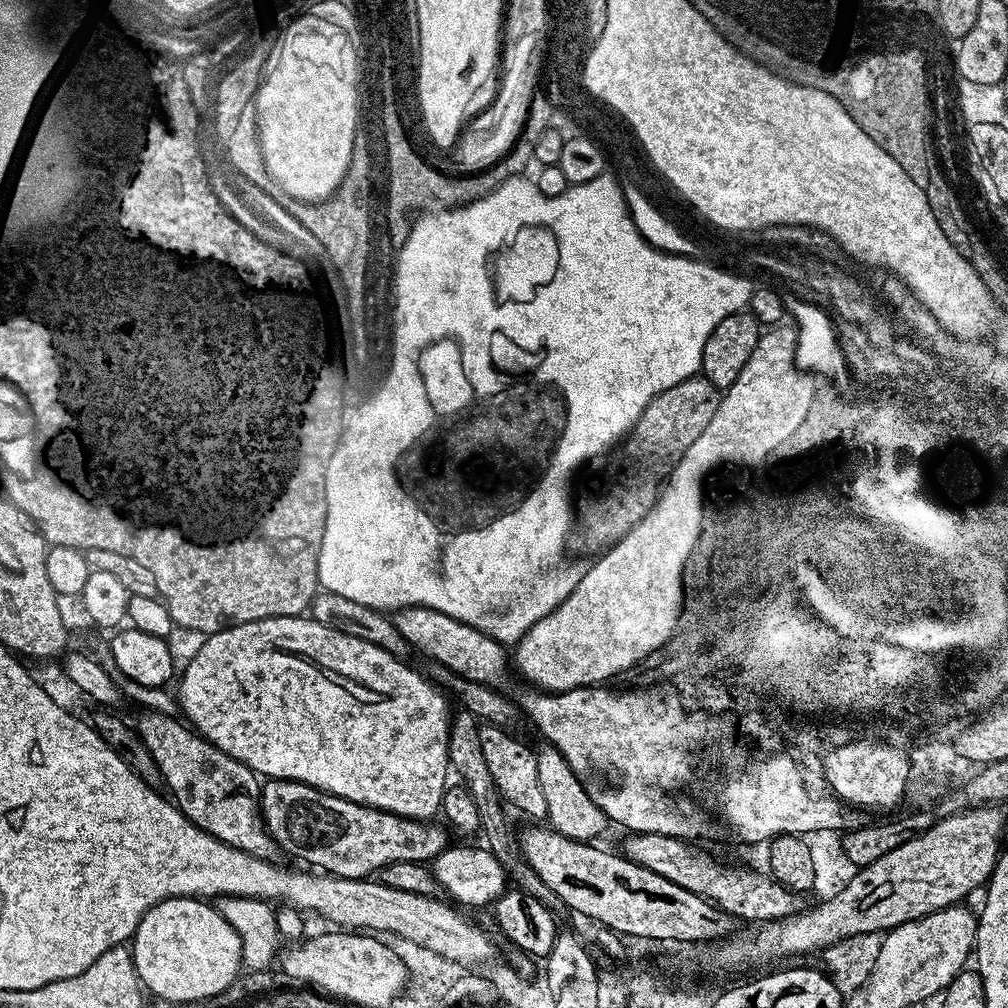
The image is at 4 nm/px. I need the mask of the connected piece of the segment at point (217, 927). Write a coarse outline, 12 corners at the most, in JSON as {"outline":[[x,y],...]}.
{"outline":[[175,896],[138,922],[141,985],[172,1006],[242,972],[216,906]]}

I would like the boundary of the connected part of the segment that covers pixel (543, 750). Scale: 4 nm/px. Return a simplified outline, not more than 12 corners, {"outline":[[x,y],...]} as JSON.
{"outline":[[552,744],[535,751],[552,830],[595,841],[609,819]]}

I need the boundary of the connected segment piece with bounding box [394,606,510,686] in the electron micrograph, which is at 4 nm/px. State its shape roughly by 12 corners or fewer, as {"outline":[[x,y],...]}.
{"outline":[[438,610],[394,619],[422,657],[492,686],[510,668],[499,640]]}

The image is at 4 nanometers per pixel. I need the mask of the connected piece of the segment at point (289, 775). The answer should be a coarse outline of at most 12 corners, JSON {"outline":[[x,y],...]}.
{"outline":[[303,616],[207,637],[183,719],[257,777],[431,821],[445,693]]}

